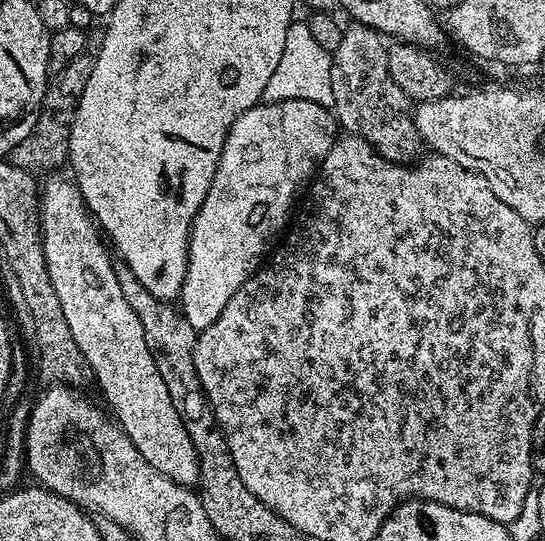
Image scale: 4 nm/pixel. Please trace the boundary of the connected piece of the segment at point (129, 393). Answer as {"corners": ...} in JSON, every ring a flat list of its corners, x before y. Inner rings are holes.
{"corners":[[61,173,50,174,46,179,49,180,42,182,39,187,43,257,47,261,47,271,51,283,55,285,55,293,59,296,63,317,67,317,67,329,71,329,71,337,75,345,79,345,92,378,97,378,109,402,108,410,112,418,127,433,135,449,139,449,143,461,163,473,163,477,184,487,196,488,201,478,197,450,181,419,181,412,171,401,171,393,167,393,167,385,163,385,163,377,159,377,159,369,155,369,155,357,151,357,151,349,147,349,147,341,143,337,143,325,139,325,135,309,131,309,131,305,127,305,127,297,123,297,117,267,109,260,110,248,103,242,102,232,85,206,85,199,76,182,69,177,64,179]]}

